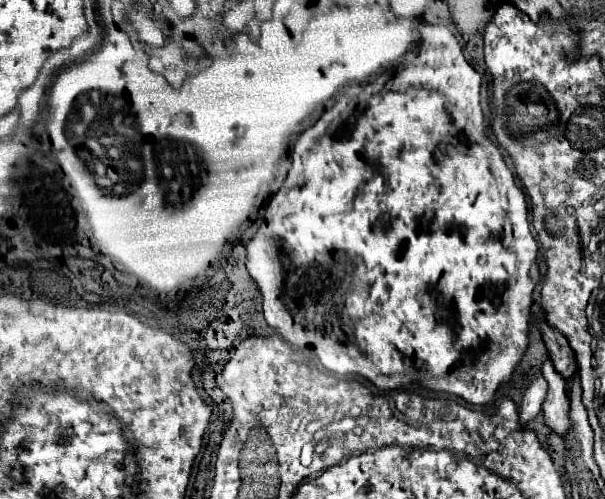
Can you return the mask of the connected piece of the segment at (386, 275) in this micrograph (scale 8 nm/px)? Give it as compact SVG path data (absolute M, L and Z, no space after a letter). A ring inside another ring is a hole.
M425 24L419 34L421 38L413 52L405 54L375 82L359 86L351 98L339 100L331 108L337 110L337 114L329 118L325 128L317 122L315 128L301 134L295 144L293 166L287 180L271 198L265 224L247 246L247 270L261 290L267 324L293 346L313 350L327 370L337 374L361 374L381 390L419 382L433 390L461 396L471 404L489 404L499 384L511 378L513 368L527 348L531 294L539 280L537 242L529 232L525 196L521 188L517 188L499 148L483 134L483 112L479 106L481 74L465 60L459 40L447 26ZM435 164L455 164L453 176L439 178Z

